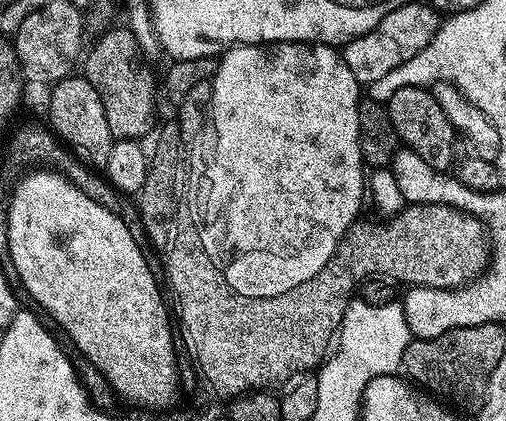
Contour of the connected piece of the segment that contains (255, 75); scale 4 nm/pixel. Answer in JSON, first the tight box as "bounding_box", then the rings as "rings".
{"bounding_box":[190,42,367,294],"rings":[[[266,42],[259,46],[232,46],[230,50],[220,55],[217,63],[217,74],[211,79],[213,83],[213,91],[207,103],[205,110],[205,121],[201,123],[203,132],[201,134],[201,142],[197,142],[197,150],[193,150],[193,158],[191,165],[193,171],[190,174],[193,181],[193,190],[197,190],[197,210],[201,210],[201,222],[205,222],[205,230],[202,231],[202,237],[205,239],[205,246],[209,249],[209,254],[216,259],[217,263],[221,263],[222,270],[228,275],[229,281],[233,286],[237,287],[245,294],[276,294],[277,291],[287,290],[289,286],[297,285],[297,282],[305,281],[310,274],[313,274],[317,267],[325,262],[325,258],[329,256],[330,250],[333,248],[333,242],[340,241],[337,234],[343,237],[353,222],[357,221],[361,213],[361,197],[365,198],[367,194],[367,174],[363,169],[361,160],[361,141],[359,140],[359,104],[363,97],[363,86],[355,80],[355,76],[351,72],[351,68],[347,68],[342,51],[340,49],[325,46],[322,42]]]}

